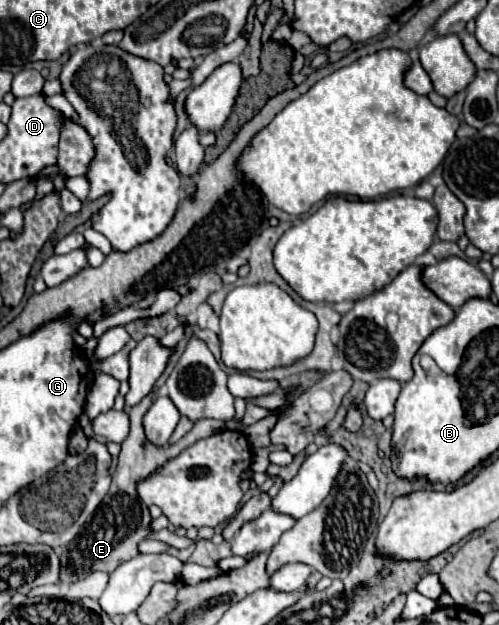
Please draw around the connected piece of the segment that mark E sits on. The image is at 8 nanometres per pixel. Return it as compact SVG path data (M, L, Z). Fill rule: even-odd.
M150 391L136 407L130 409L130 435L124 439L122 443L122 451L118 455L118 467L112 475L112 485L108 495L104 497L104 501L100 503L100 507L94 513L94 519L84 525L84 529L76 535L76 539L72 539L70 545L64 547L60 561L64 571L60 571L60 579L62 583L70 583L80 579L82 573L90 573L90 571L104 571L104 573L112 573L118 565L122 565L124 561L136 557L138 551L138 543L148 537L150 533L150 511L144 503L140 503L140 497L136 495L136 483L144 477L148 477L156 467L160 467L160 463L166 463L168 459L176 457L180 451L184 451L184 447L190 447L192 443L206 439L208 435L214 435L216 431L224 431L226 425L224 421L216 421L216 419L200 419L192 431L188 431L180 441L172 443L172 445L162 445L156 447L152 445L146 435L144 435L144 427L142 427L142 417L146 415L146 411L150 409L150 405L154 403L156 393Z

